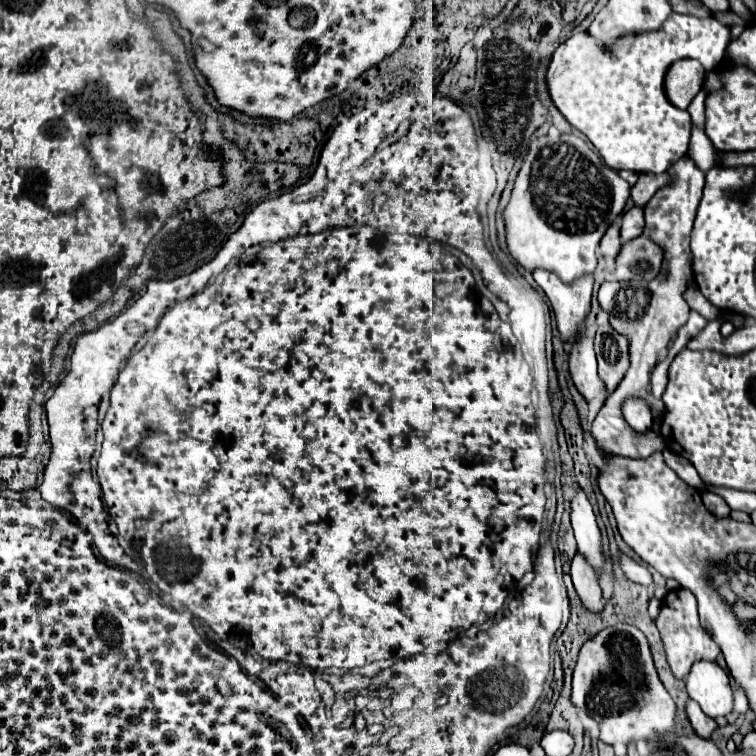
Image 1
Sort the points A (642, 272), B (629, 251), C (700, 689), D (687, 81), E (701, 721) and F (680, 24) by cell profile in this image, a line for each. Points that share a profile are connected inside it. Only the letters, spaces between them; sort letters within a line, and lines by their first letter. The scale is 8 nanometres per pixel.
A B
C
D
E
F

